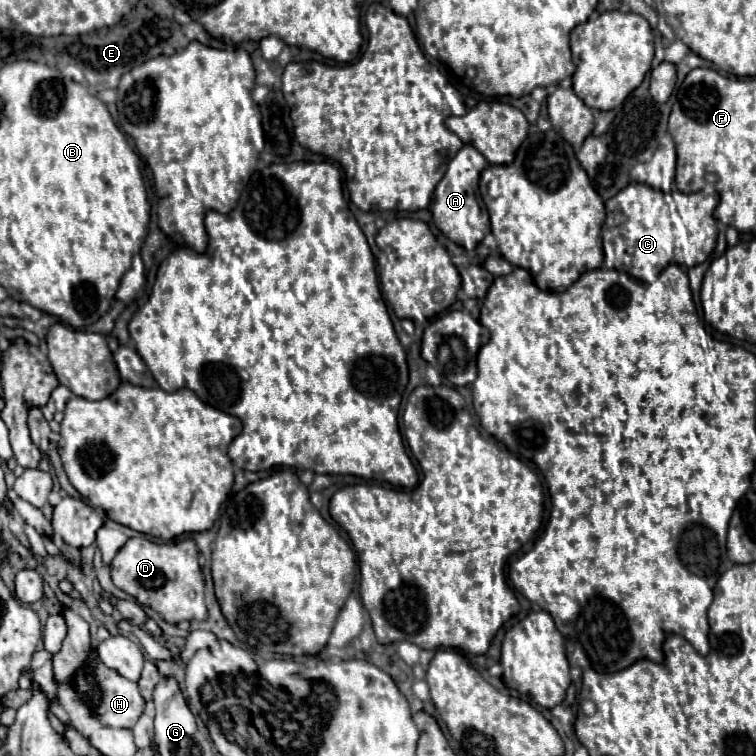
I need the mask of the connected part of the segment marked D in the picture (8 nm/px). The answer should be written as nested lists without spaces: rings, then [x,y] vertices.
[[[147,536],[129,538],[111,562],[111,580],[139,604],[161,614],[169,624],[183,620],[205,620],[207,608],[203,602],[203,576],[197,558],[199,550],[193,538],[161,544],[147,540]]]

